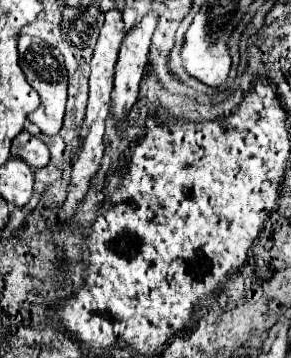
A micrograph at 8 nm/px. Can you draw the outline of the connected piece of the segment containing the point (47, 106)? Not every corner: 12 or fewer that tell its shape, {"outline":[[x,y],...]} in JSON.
{"outline":[[19,37],[19,65],[41,105],[27,117],[57,135],[67,71],[47,41]]}

